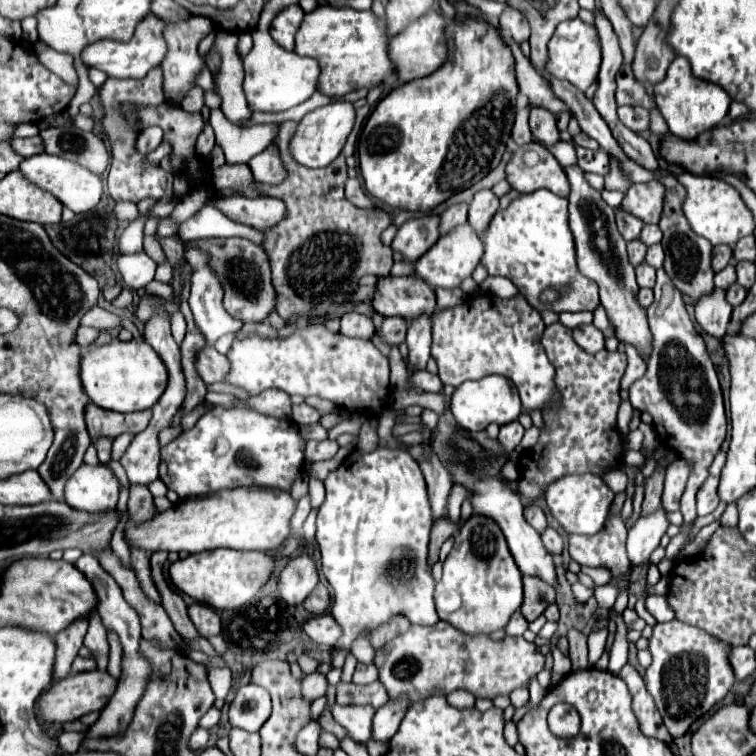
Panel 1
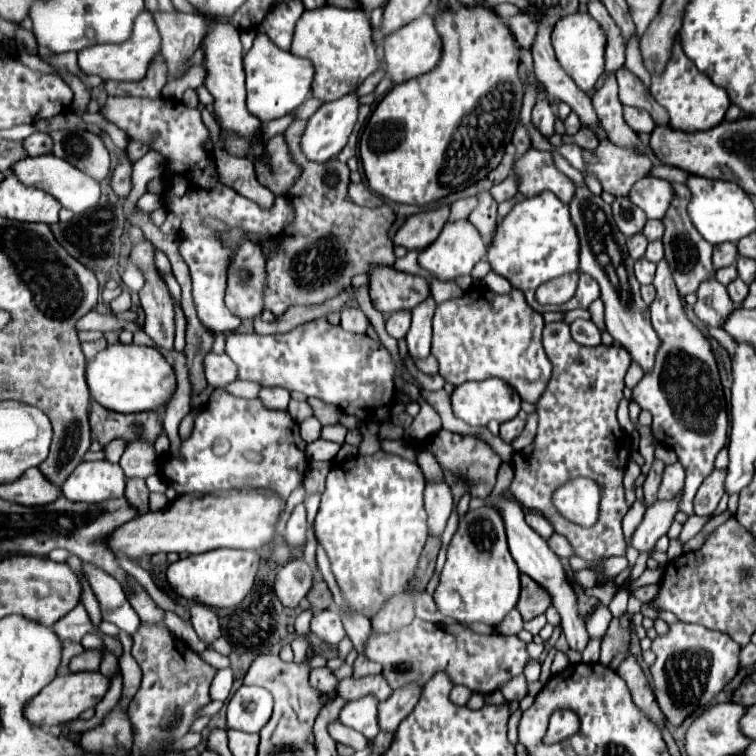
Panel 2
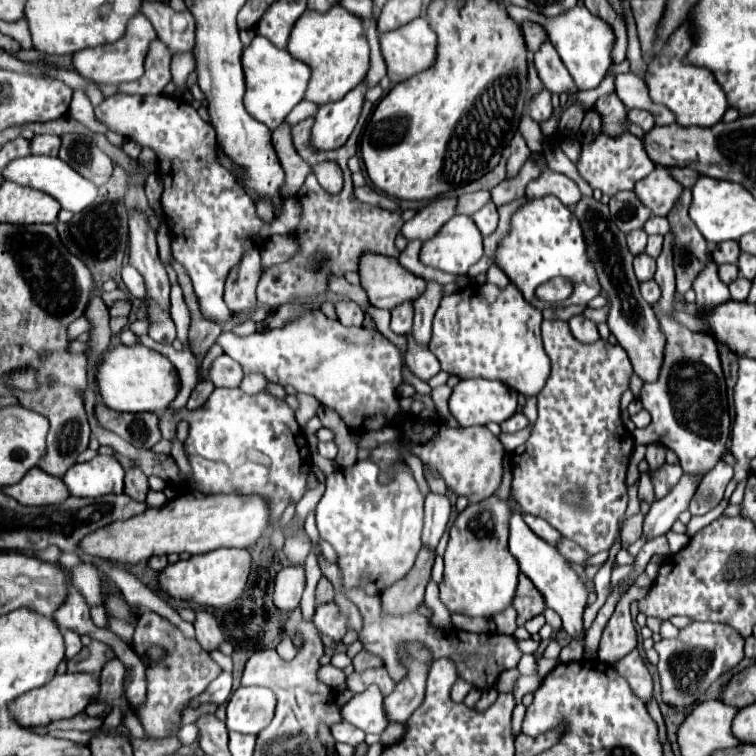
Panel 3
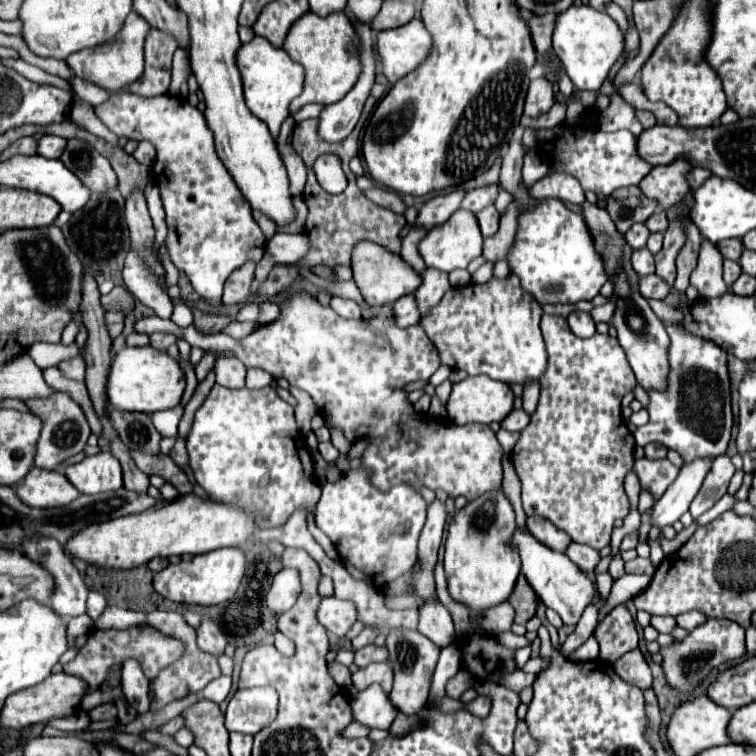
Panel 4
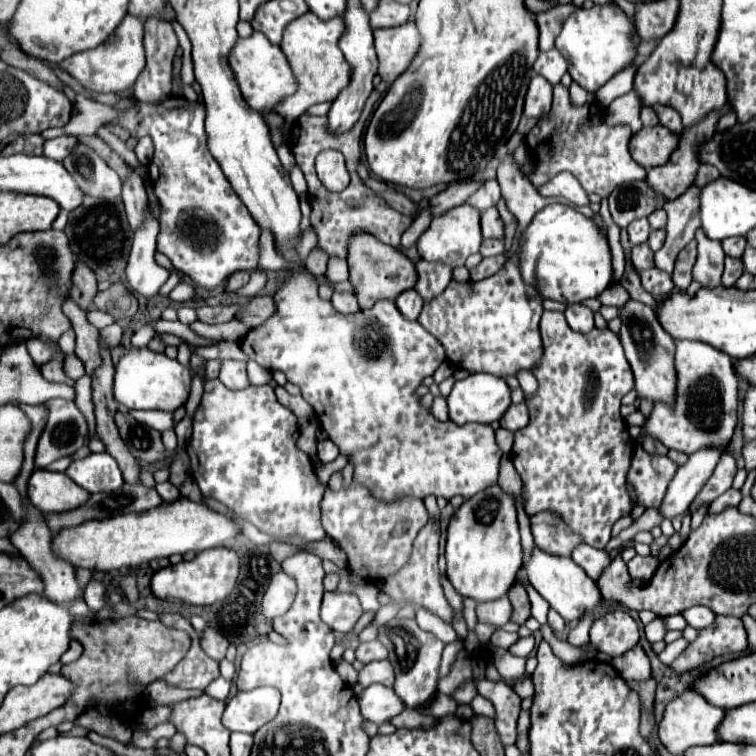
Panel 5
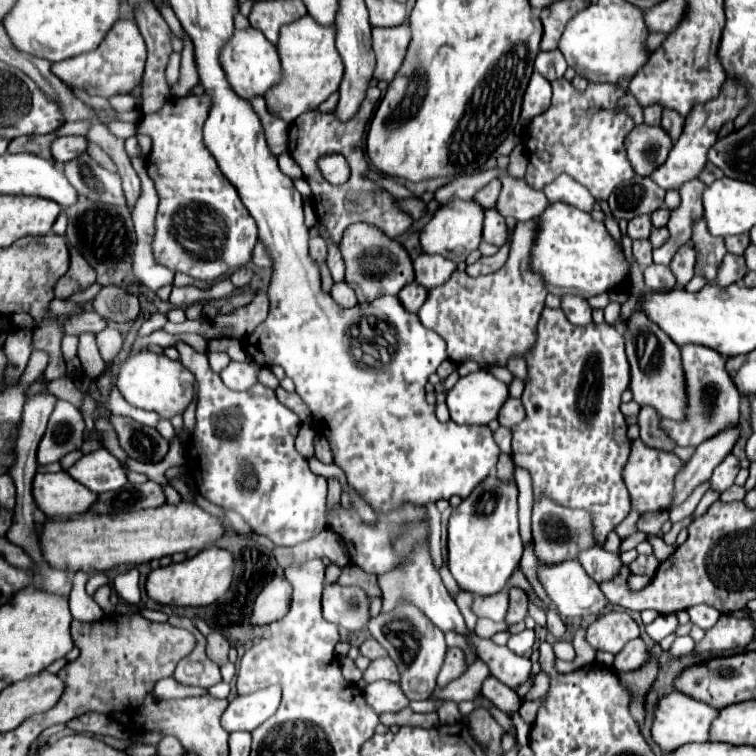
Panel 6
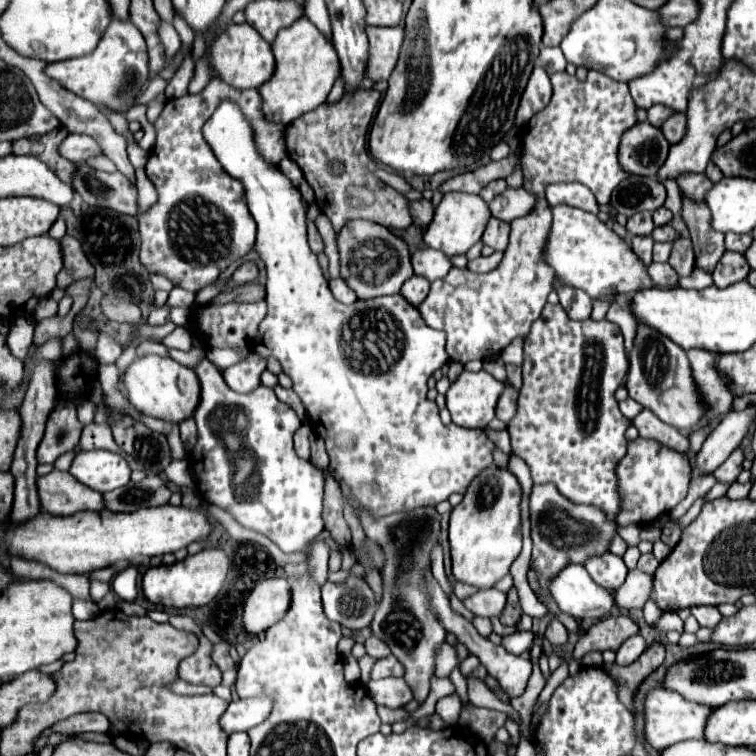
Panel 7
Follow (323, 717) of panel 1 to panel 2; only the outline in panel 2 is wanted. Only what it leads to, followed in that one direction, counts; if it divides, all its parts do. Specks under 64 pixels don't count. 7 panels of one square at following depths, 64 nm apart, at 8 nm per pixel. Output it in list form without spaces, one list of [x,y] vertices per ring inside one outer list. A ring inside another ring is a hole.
[[[334,720],[334,722],[328,724],[328,732],[330,732],[330,736],[332,736],[336,742],[346,744],[346,746],[352,746],[354,750],[364,750],[366,744],[368,744],[364,736],[360,736],[360,734],[354,732],[352,728],[346,728],[346,726],[340,724],[338,720]]]

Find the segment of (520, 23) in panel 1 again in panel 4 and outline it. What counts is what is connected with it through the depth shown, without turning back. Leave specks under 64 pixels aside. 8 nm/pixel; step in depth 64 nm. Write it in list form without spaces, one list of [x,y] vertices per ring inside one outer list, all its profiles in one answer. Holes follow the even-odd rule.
[[[544,14],[544,16],[534,16],[528,20],[528,28],[532,34],[532,44],[538,54],[550,50],[552,46],[552,28],[554,28],[556,14]]]

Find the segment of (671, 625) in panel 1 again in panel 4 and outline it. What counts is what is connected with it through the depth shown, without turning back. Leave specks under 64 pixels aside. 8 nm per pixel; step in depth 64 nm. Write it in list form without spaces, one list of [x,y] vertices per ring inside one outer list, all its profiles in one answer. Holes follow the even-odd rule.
[[[716,618],[706,620],[704,624],[690,630],[686,638],[674,640],[672,644],[660,648],[660,654],[664,658],[662,660],[662,670],[664,670],[664,676],[666,676],[666,682],[674,690],[680,690],[688,696],[694,692],[694,688],[698,688],[710,676],[712,670],[716,670],[724,662],[732,662],[732,660],[742,658],[744,652],[746,652],[744,628],[738,626],[736,622],[716,620]]]

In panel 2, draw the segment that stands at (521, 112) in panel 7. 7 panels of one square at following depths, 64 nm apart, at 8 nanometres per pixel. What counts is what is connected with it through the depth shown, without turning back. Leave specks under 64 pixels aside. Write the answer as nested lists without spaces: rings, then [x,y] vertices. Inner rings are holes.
[[[546,98],[538,100],[532,108],[532,126],[544,138],[550,138],[550,136],[554,136],[554,122],[556,122],[556,116],[552,112],[552,106],[548,106],[548,100]]]

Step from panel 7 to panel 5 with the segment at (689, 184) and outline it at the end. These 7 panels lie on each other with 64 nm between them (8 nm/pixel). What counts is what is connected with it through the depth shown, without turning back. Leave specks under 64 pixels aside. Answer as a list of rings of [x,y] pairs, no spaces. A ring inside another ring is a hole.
[[[690,186],[680,198],[664,204],[664,210],[668,214],[666,242],[658,252],[654,252],[654,262],[656,262],[656,268],[664,270],[666,274],[672,274],[678,252],[694,238],[696,230],[700,228],[698,194],[700,194],[700,188]]]

